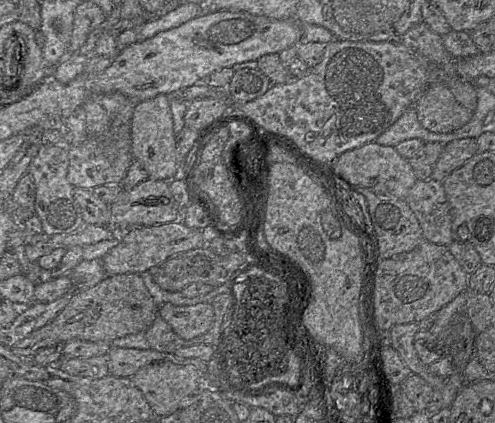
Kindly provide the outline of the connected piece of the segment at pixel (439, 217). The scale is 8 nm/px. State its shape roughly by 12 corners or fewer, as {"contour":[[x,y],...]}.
{"contour":[[417,180],[404,200],[425,240],[452,243],[442,182]]}

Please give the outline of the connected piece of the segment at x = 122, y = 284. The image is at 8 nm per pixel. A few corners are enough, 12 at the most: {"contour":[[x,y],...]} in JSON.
{"contour":[[137,273],[74,293],[12,347],[18,356],[72,339],[145,331],[157,306]]}

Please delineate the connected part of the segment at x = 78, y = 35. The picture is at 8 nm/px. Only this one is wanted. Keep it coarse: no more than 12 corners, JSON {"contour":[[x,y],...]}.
{"contour":[[94,2],[75,10],[67,53],[77,52],[88,35],[105,21]]}

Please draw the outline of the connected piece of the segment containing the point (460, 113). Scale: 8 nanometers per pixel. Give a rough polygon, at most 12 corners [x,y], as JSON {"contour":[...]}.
{"contour":[[445,83],[427,87],[414,108],[420,124],[450,133],[473,112]]}

